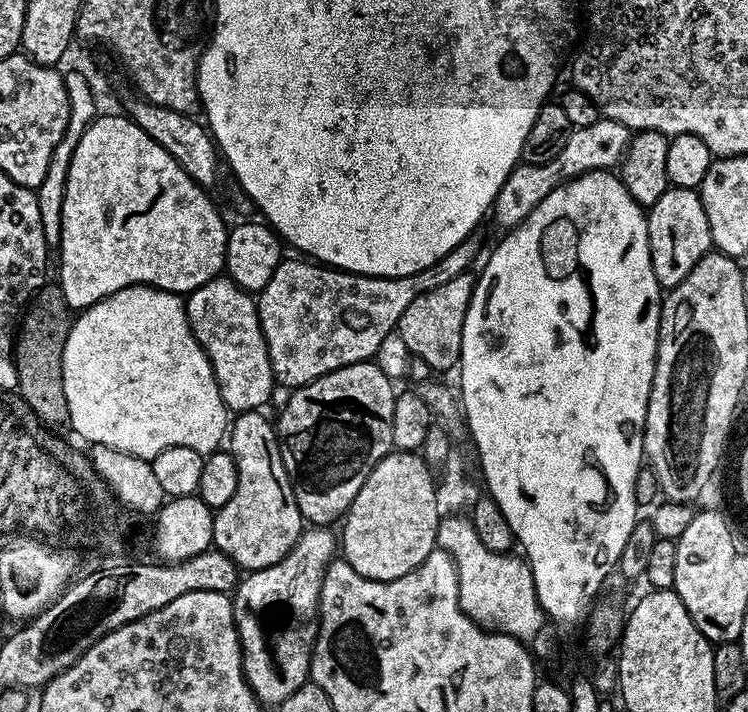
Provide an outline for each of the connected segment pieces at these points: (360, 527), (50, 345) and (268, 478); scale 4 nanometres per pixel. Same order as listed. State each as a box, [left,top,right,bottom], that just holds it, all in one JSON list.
[[342,450,442,580],[14,287,74,434],[212,411,306,572]]

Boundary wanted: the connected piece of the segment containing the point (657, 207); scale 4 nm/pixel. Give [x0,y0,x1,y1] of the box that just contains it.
[647,187,712,290]

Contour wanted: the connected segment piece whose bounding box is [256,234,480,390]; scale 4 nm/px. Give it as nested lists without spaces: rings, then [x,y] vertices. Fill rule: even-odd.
[[[468,236],[450,254],[438,258],[434,266],[413,276],[362,276],[304,258],[281,259],[274,278],[266,282],[256,300],[277,385],[284,390],[301,388],[339,368],[371,361],[382,338],[397,331],[406,306],[418,294],[443,286],[473,267],[480,252],[478,237]]]

